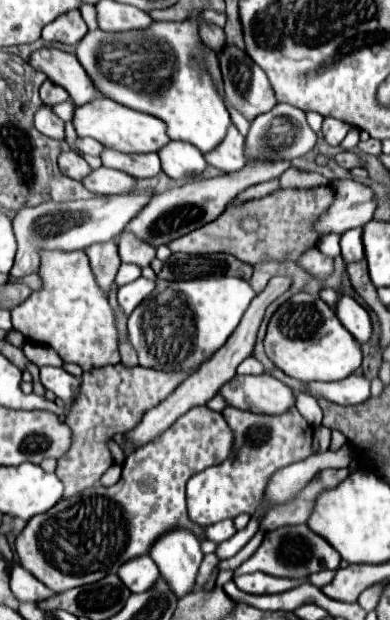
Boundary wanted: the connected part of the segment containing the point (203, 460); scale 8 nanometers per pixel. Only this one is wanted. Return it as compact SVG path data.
M206 406L192 408L164 434L150 440L146 446L140 446L138 452L158 452L158 466L124 466L122 478L114 486L104 488L98 484L82 490L78 496L64 498L58 506L50 508L50 512L34 516L34 520L30 520L16 538L16 552L20 556L20 564L52 592L64 592L76 586L98 582L106 574L116 574L122 564L148 554L162 534L176 528L186 528L194 532L200 542L204 542L204 528L198 528L198 524L188 518L184 486L190 476L202 472L208 466L222 464L234 452L234 434L226 424L224 416Z

